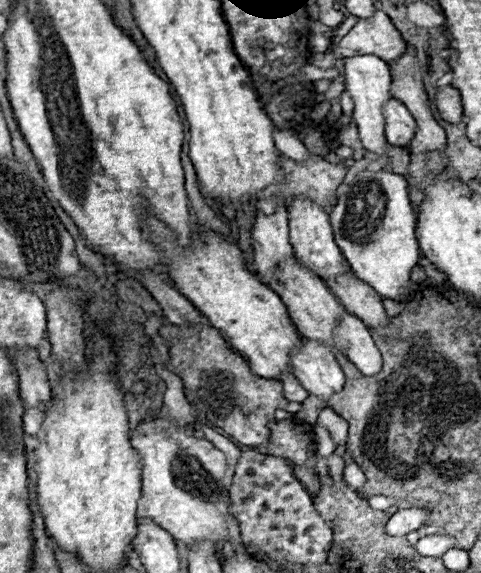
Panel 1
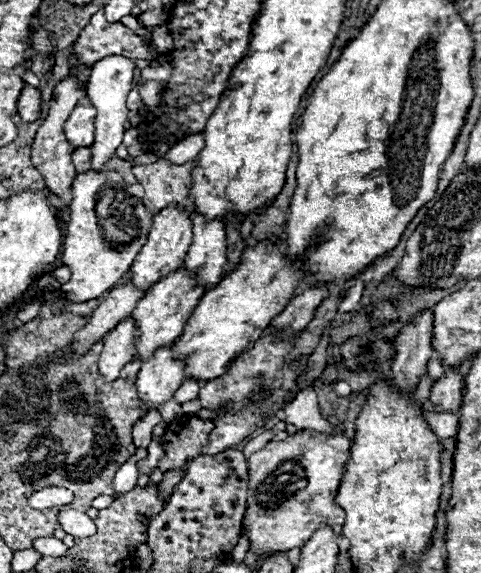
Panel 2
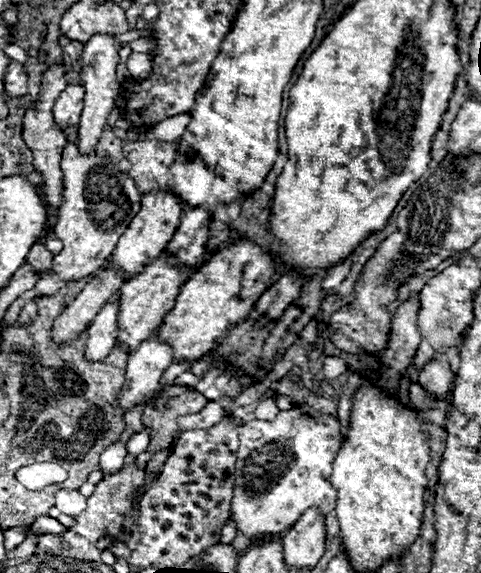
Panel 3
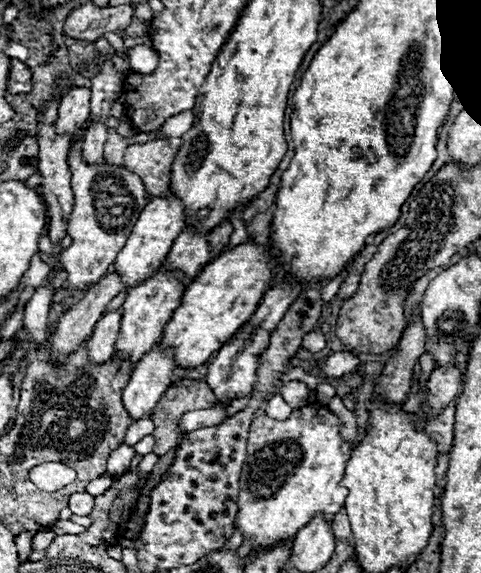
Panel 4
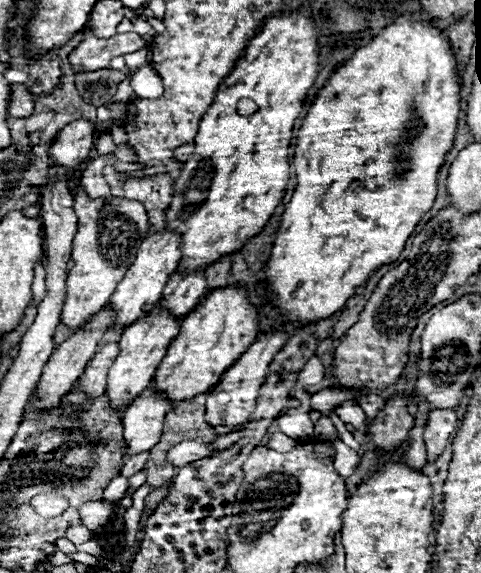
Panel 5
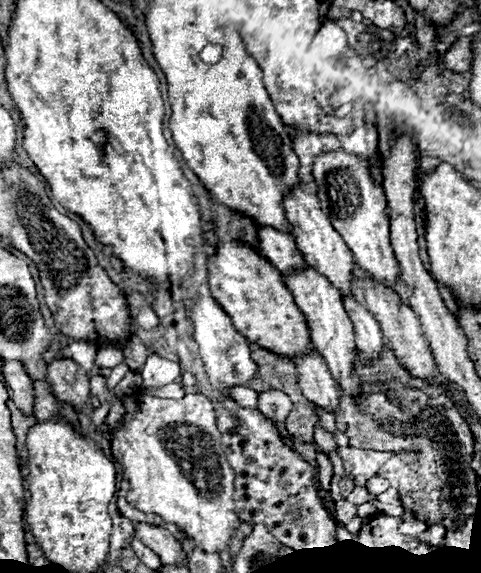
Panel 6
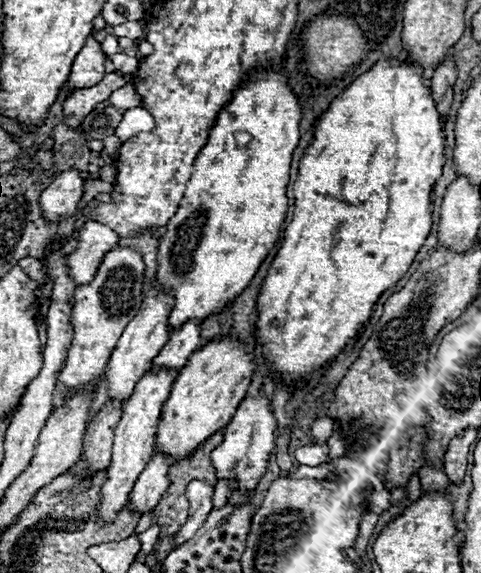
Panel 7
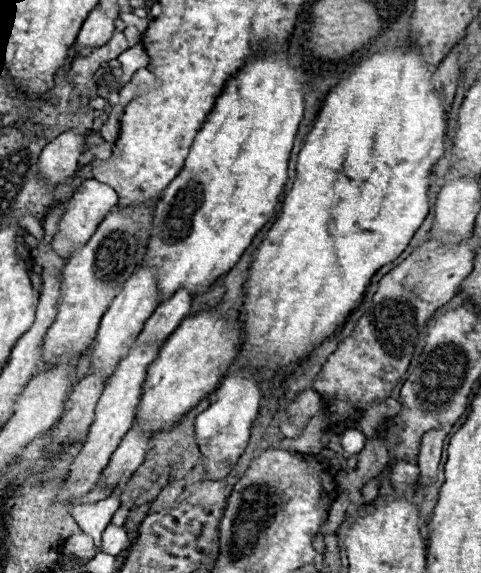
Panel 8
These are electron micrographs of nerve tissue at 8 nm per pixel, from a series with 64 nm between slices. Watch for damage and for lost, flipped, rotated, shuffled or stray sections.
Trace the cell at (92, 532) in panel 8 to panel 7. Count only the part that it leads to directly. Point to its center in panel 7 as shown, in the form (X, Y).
(116, 558)

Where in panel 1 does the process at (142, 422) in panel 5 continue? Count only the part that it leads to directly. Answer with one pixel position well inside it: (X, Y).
(313, 362)

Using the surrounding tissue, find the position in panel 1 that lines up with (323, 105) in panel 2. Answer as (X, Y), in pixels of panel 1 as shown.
(157, 105)

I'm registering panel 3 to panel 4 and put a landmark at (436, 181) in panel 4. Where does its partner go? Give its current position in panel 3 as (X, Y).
(429, 188)

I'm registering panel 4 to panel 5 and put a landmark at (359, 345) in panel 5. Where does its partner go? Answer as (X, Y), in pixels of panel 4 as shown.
(358, 313)

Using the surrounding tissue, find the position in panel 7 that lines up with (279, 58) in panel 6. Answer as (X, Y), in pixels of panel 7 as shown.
(176, 150)

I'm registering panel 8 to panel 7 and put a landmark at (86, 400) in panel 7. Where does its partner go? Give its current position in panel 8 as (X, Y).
(75, 357)

